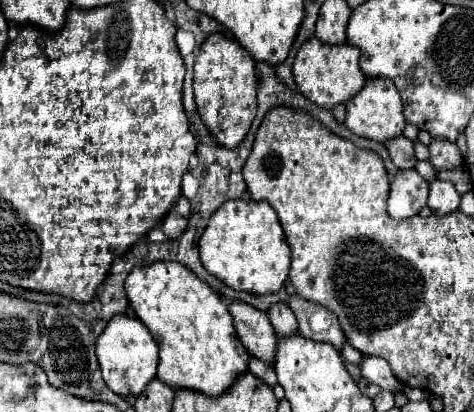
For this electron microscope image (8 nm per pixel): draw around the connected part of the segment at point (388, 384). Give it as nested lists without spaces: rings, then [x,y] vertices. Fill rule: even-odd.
[[[362,354],[360,372],[362,372],[362,378],[366,378],[368,382],[378,384],[382,390],[394,390],[394,388],[400,386],[400,382],[392,374],[392,370],[390,370],[390,366],[386,364],[384,358]]]

